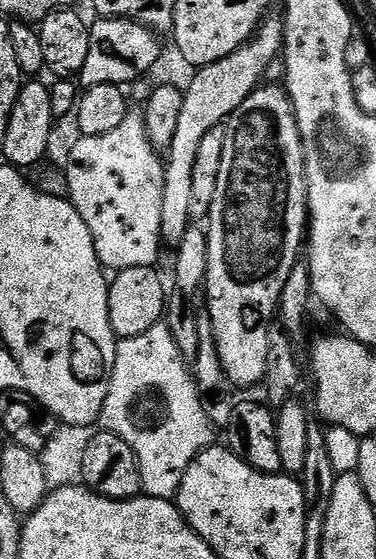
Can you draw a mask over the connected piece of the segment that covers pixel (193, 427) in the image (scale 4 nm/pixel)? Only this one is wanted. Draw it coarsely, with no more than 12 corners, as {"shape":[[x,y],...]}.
{"shape":[[166,323],[116,347],[100,425],[142,493],[177,498],[215,444]]}

